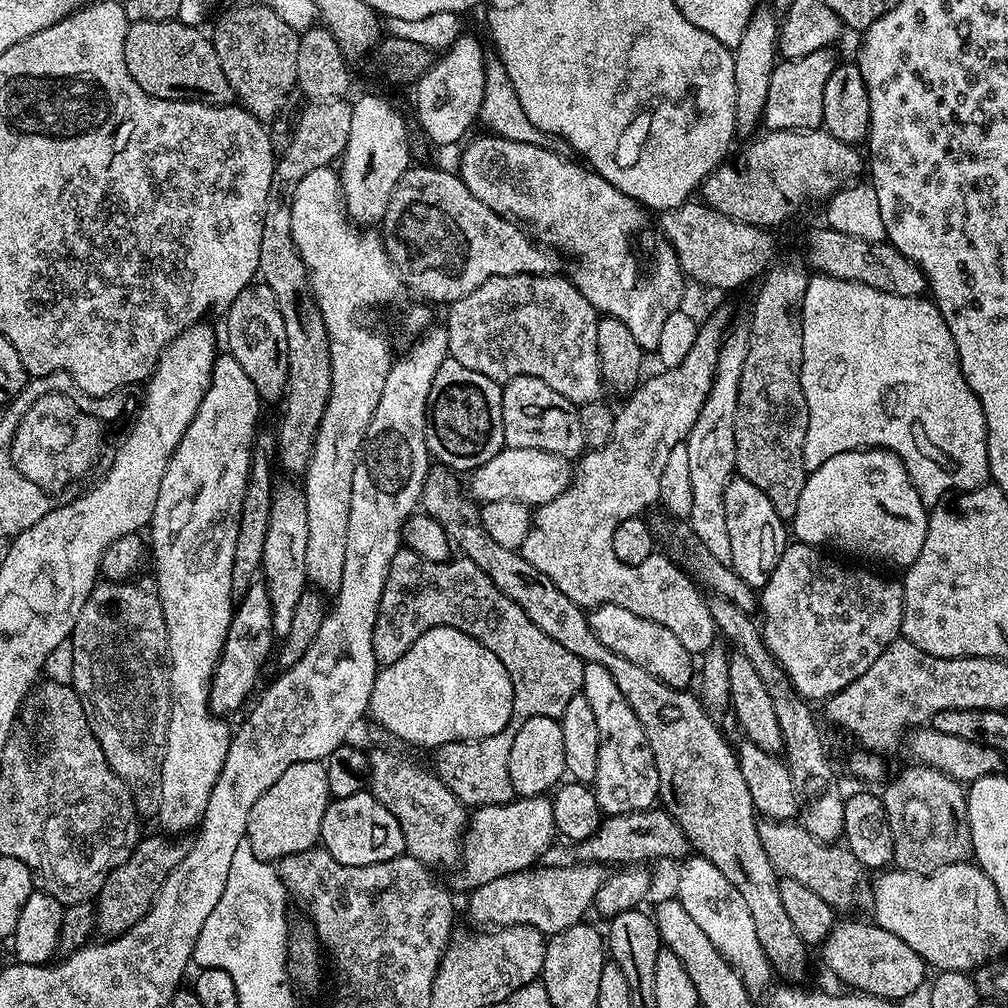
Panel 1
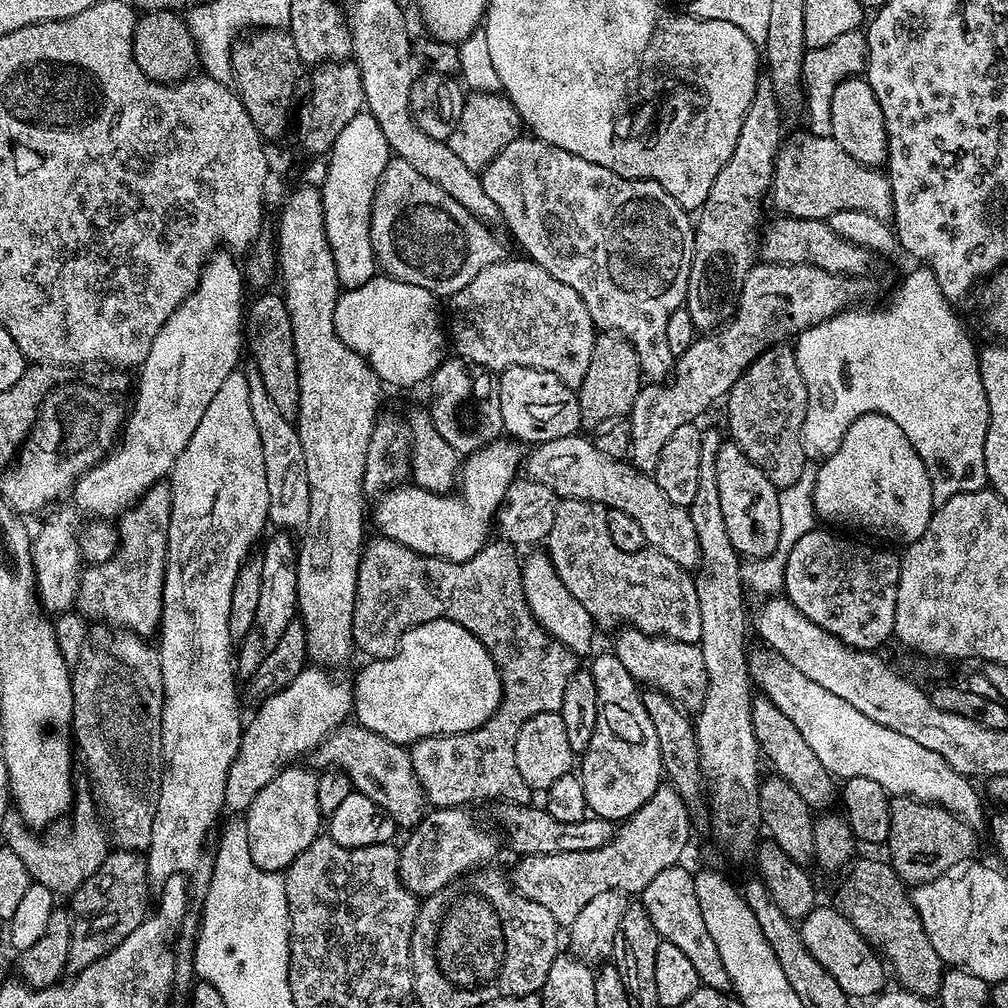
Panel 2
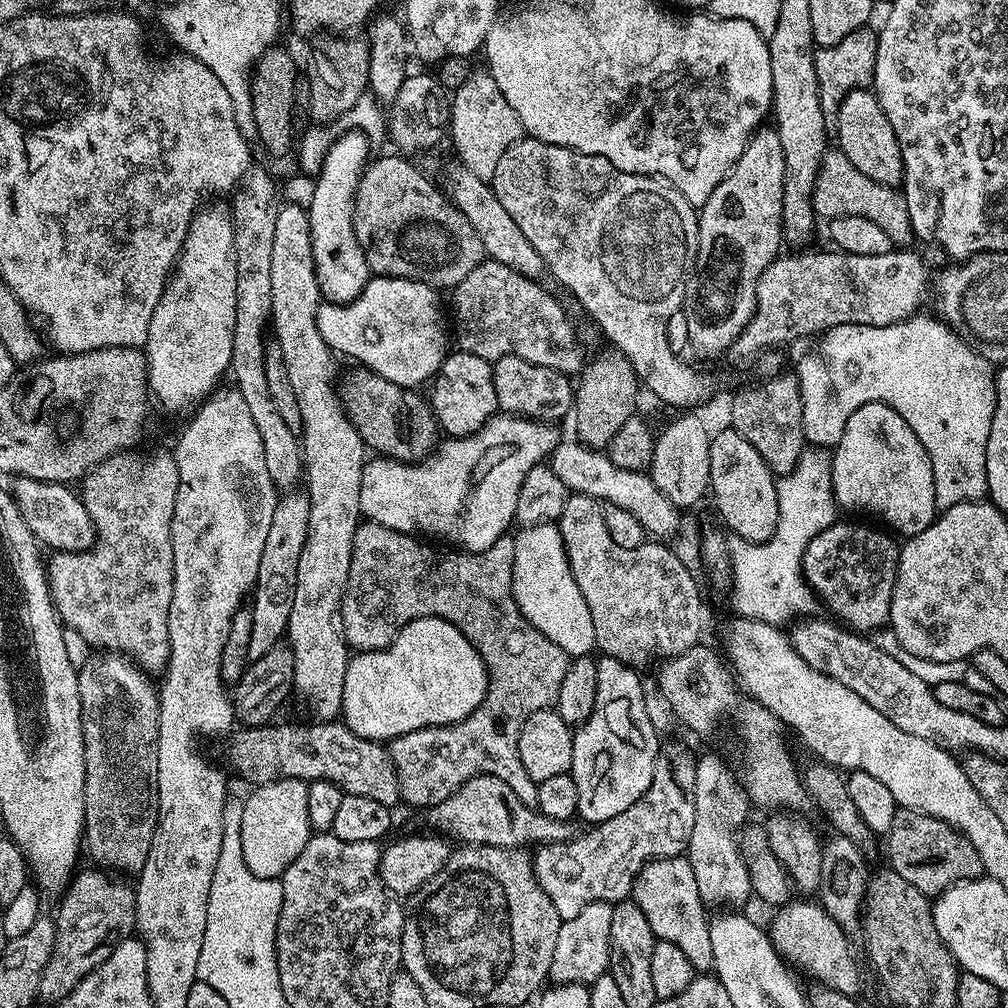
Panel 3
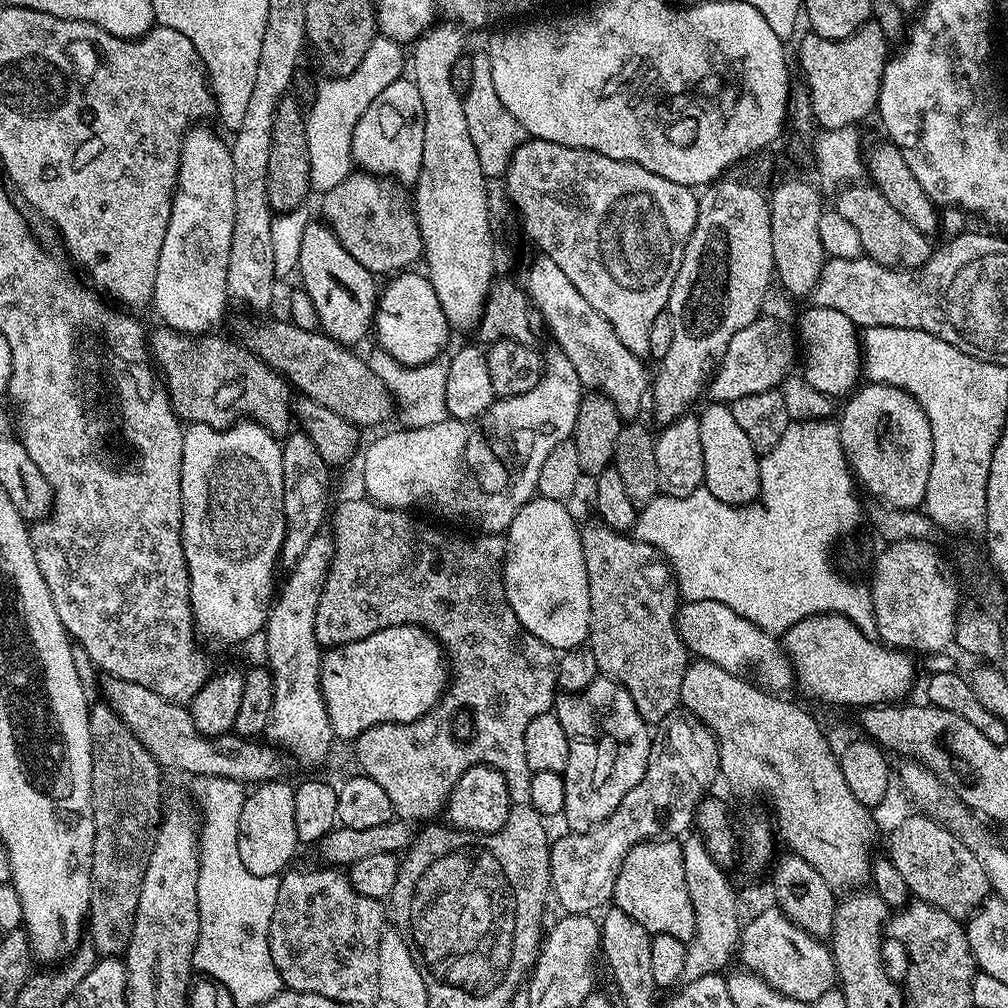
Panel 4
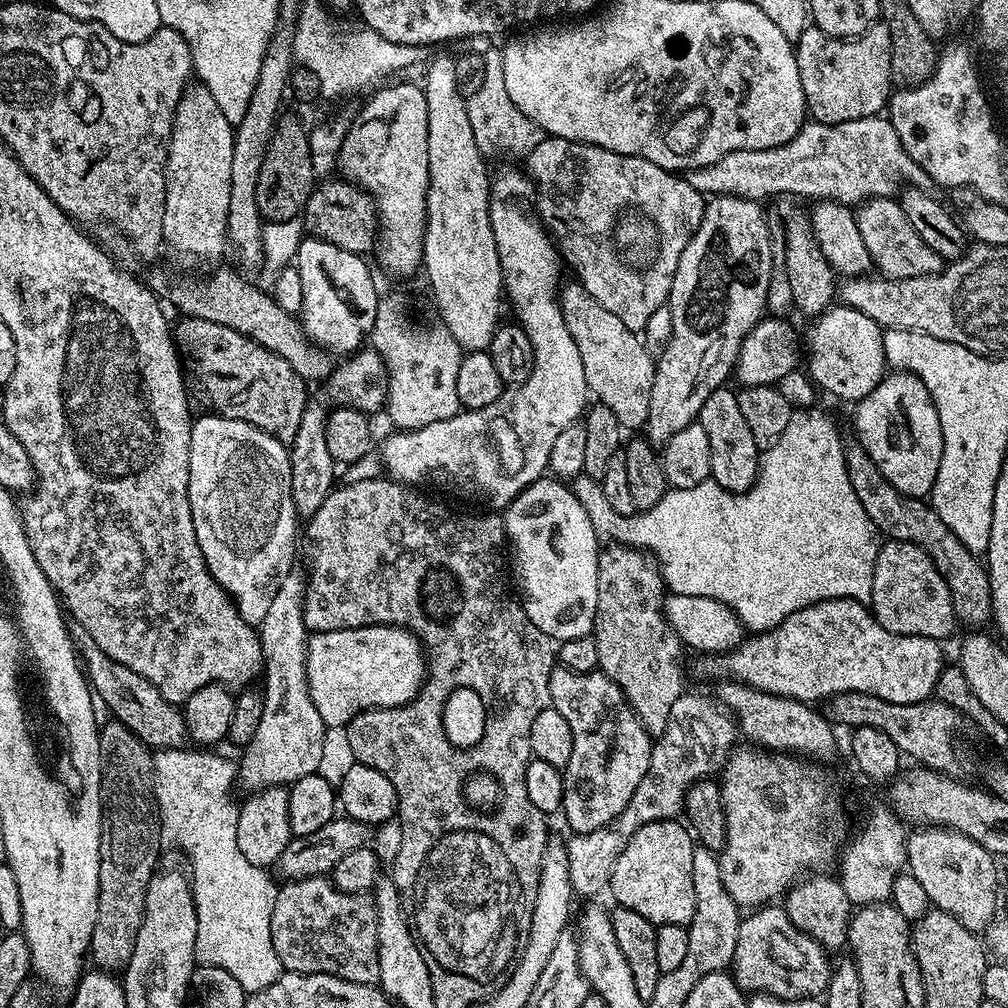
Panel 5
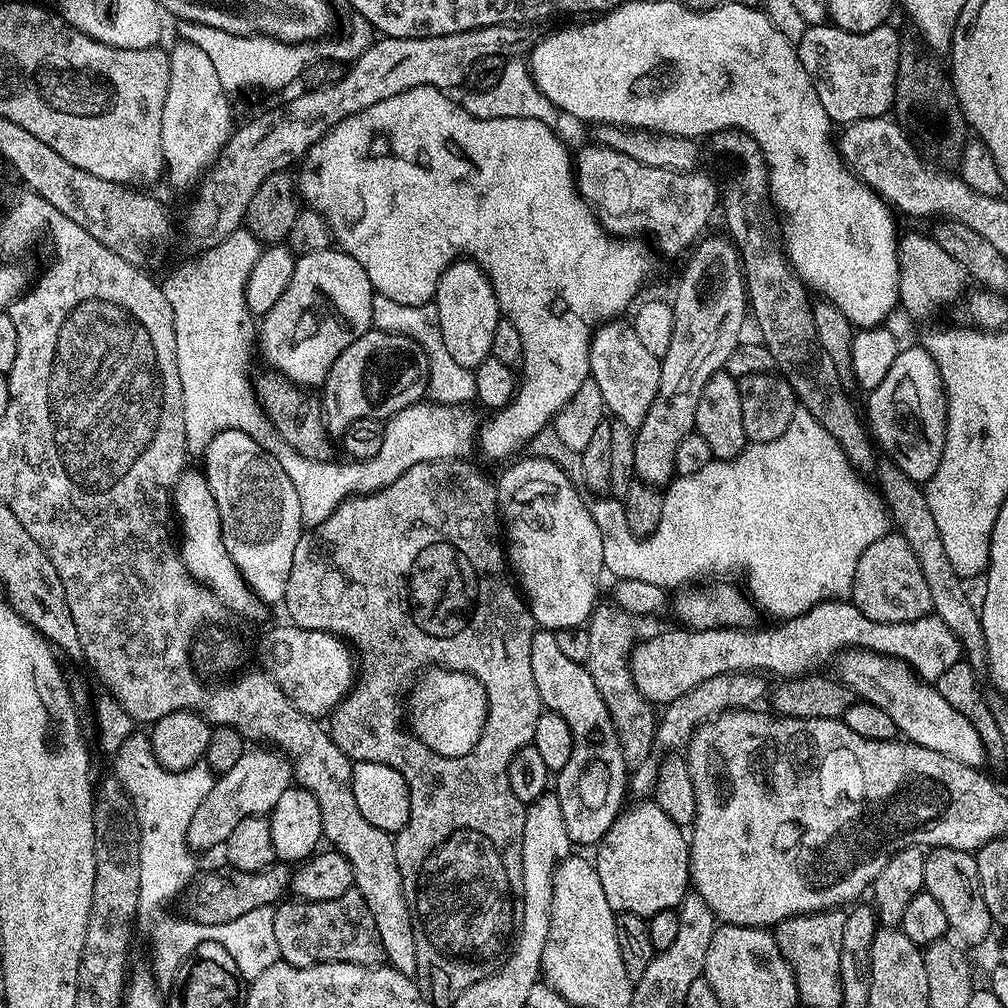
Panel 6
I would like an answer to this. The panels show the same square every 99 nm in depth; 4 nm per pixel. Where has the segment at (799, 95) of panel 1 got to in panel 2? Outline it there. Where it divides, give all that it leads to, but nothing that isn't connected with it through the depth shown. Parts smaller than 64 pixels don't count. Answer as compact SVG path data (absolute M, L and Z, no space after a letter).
M863 31L841 34L826 46L807 49L802 62L802 108L808 111L807 131L814 136L831 136L830 105L834 90L842 82L859 77L868 67L868 38Z

